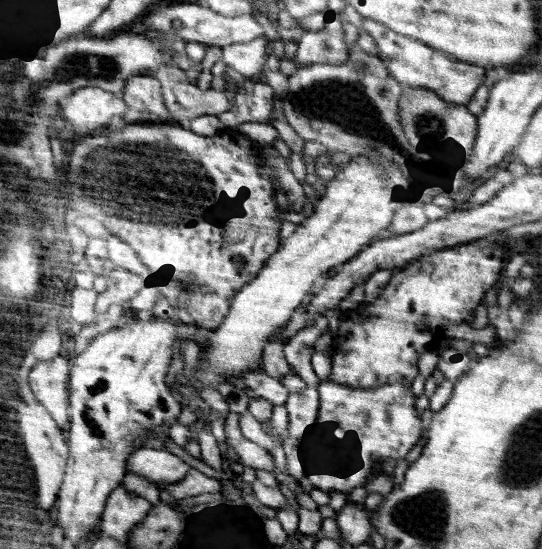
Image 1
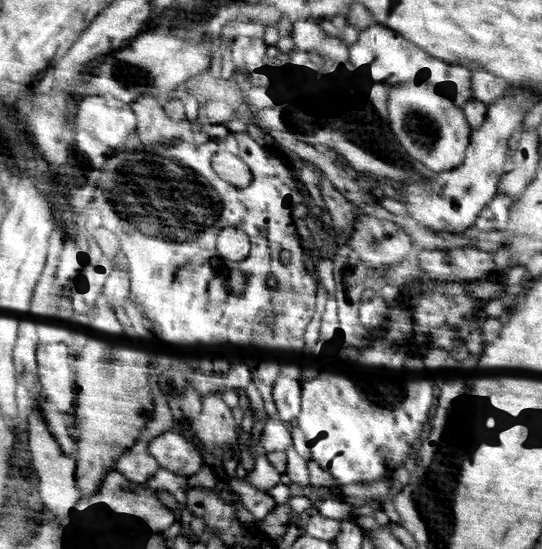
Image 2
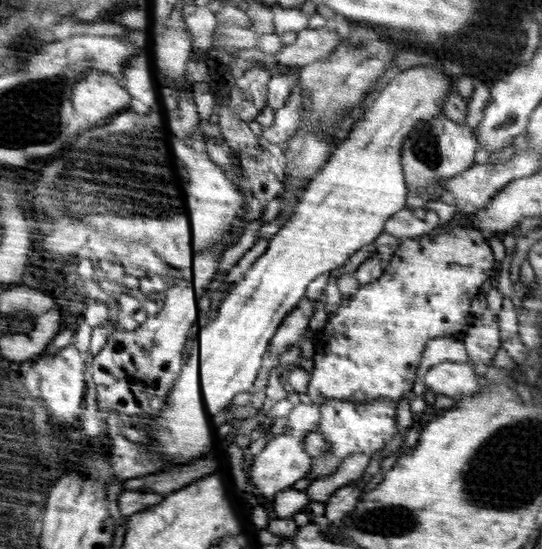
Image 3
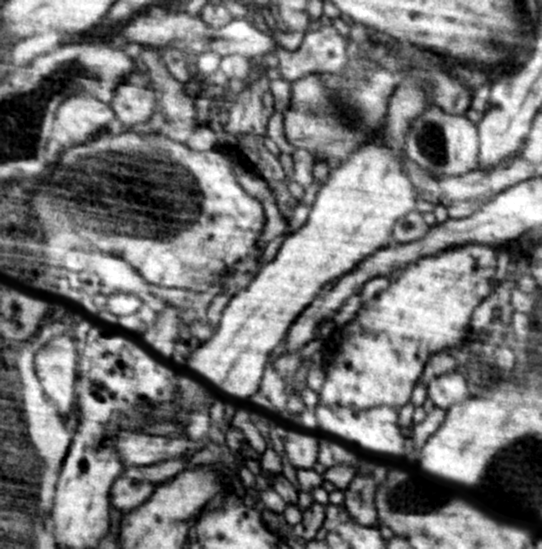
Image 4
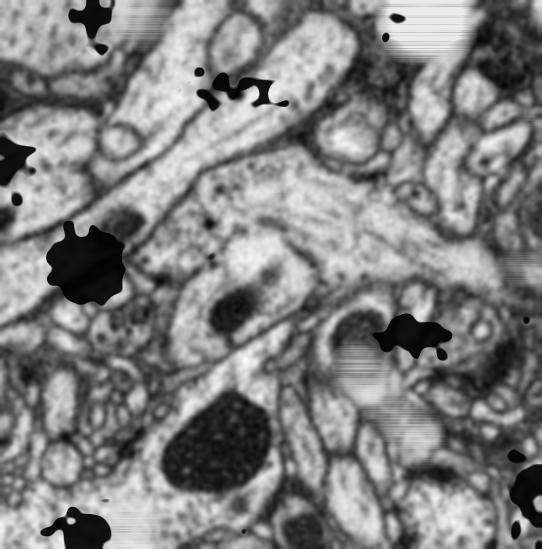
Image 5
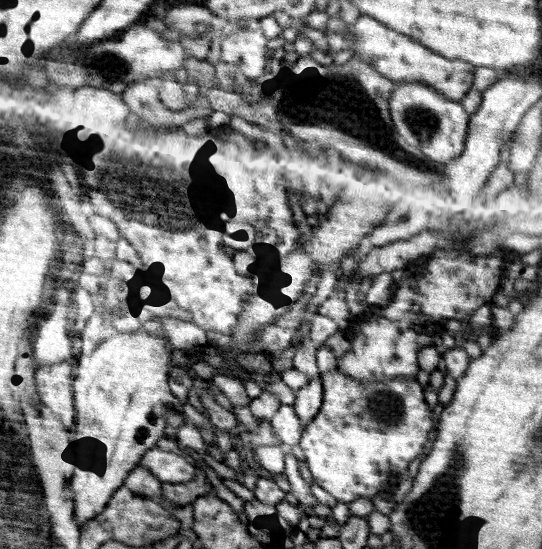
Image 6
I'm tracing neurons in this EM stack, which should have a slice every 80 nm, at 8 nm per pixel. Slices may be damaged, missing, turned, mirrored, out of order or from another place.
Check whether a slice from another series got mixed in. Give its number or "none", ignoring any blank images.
5

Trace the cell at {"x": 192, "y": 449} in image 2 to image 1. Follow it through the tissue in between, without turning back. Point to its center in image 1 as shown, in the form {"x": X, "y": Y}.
{"x": 158, "y": 466}

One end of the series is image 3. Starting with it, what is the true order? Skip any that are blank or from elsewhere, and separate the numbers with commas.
3, 4, 1, 6, 2

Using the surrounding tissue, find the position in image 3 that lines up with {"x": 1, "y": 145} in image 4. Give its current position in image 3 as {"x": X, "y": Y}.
{"x": 20, "y": 130}

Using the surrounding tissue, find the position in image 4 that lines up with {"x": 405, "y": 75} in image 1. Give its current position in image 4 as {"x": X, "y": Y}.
{"x": 403, "y": 80}

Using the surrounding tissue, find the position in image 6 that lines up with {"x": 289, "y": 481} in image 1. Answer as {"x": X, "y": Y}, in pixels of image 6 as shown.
{"x": 294, "y": 482}

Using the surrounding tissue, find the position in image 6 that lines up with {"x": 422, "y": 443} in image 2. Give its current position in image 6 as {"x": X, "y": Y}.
{"x": 425, "y": 466}

